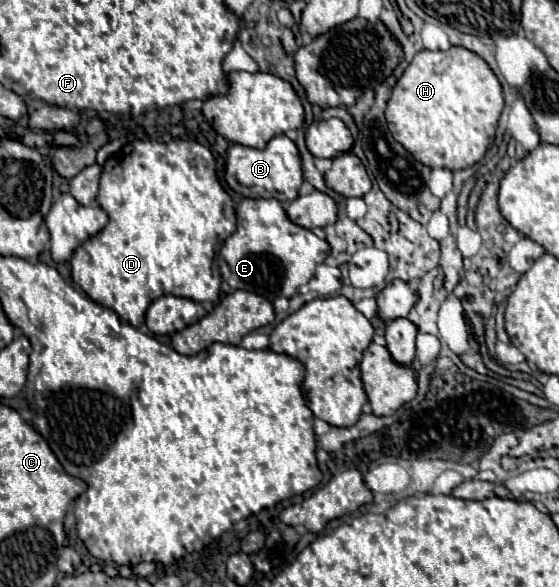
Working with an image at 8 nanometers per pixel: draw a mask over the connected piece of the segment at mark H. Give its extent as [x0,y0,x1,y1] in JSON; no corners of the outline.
[387,47,503,171]

